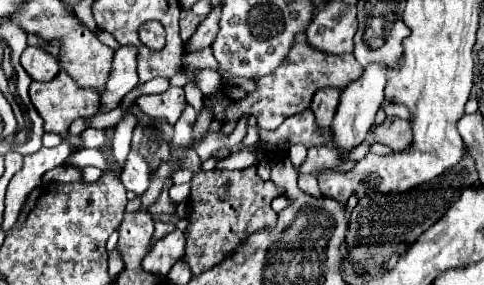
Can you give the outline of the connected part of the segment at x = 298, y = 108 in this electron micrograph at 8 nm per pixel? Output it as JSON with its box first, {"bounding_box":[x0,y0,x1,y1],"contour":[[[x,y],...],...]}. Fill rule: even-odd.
{"bounding_box":[223,33,363,135],"contour":[[[301,33],[301,35],[297,35],[289,55],[281,63],[281,67],[277,67],[277,71],[273,71],[271,75],[257,79],[259,89],[249,93],[237,105],[227,109],[227,125],[223,127],[223,133],[225,135],[231,133],[237,119],[243,113],[255,115],[259,119],[261,129],[277,129],[287,117],[307,109],[311,105],[311,97],[317,89],[329,87],[329,85],[343,89],[347,83],[357,79],[361,75],[361,71],[363,71],[363,67],[357,63],[357,59],[353,55],[323,55],[323,53],[315,51],[313,47],[309,47],[305,41],[305,35]]]}

